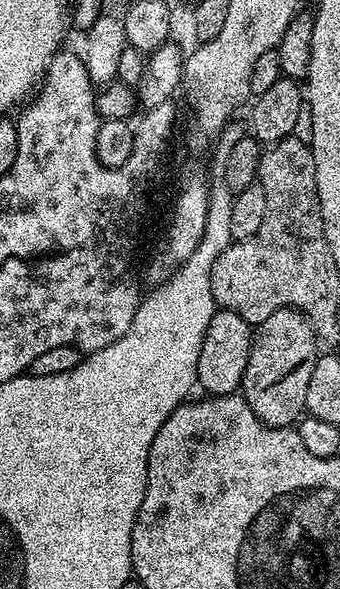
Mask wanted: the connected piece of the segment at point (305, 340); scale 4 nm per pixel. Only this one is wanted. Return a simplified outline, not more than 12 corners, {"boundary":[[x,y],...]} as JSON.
{"boundary":[[297,310],[253,332],[240,393],[268,426],[306,413],[319,339]]}

